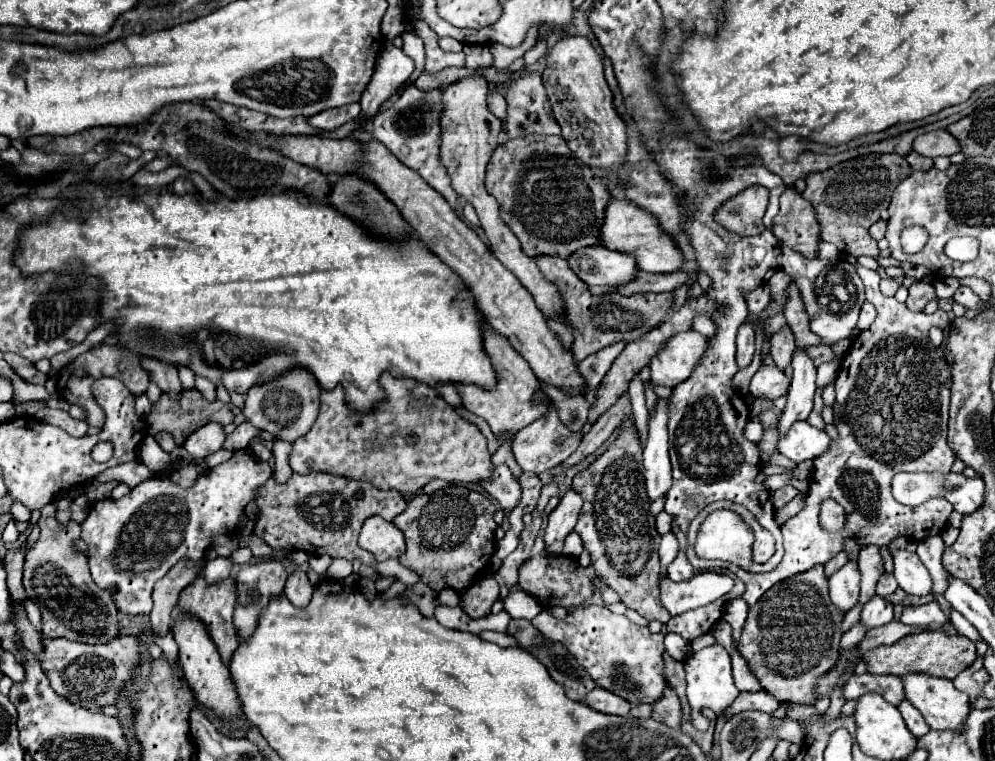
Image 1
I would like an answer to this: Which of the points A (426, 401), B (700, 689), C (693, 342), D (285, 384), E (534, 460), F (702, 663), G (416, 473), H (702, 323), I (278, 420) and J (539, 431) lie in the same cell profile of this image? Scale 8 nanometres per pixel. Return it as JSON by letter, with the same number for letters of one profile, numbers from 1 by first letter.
{"A":1,"B":2,"C":3,"D":4,"E":5,"F":2,"G":1,"H":6,"I":4,"J":5}

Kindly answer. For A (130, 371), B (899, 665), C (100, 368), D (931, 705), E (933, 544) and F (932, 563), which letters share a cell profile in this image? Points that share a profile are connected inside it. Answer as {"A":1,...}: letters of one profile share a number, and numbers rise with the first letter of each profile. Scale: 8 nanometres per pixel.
{"A":1,"B":2,"C":1,"D":3,"E":4,"F":4}

